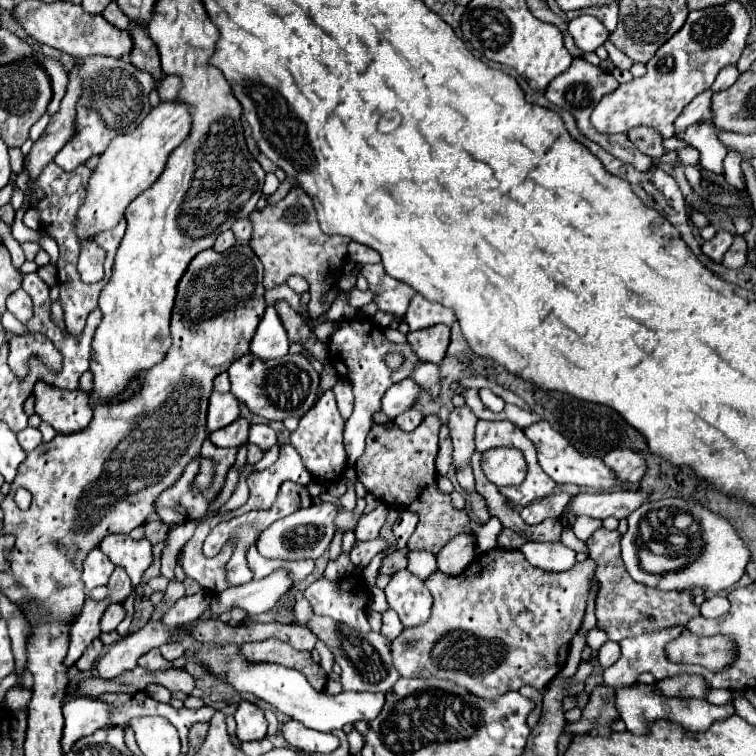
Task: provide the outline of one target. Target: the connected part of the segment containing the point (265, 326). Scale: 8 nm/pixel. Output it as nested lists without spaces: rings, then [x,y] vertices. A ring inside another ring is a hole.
[[[274,306],[266,308],[266,312],[256,328],[256,334],[250,342],[250,352],[260,360],[274,360],[274,358],[286,356],[288,346],[290,346],[288,336],[284,332],[284,326],[282,326]]]

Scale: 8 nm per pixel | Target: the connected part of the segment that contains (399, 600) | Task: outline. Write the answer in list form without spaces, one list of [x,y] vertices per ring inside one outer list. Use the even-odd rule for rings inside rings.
[[[408,570],[396,572],[384,592],[390,608],[400,616],[404,628],[418,626],[430,618],[432,594],[426,584]]]

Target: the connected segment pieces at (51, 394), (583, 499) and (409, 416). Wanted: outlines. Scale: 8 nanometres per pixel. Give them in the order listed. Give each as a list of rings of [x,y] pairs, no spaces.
[[[44,382],[34,388],[36,414],[48,422],[58,434],[74,434],[84,430],[92,420],[96,402],[82,390],[56,390]]]
[[[616,490],[616,492],[598,492],[586,494],[580,492],[572,502],[570,508],[576,516],[590,516],[590,518],[608,518],[614,516],[618,520],[628,518],[632,510],[638,510],[644,502],[648,502],[648,494],[642,490]]]
[[[410,408],[410,410],[406,410],[404,414],[400,414],[400,416],[396,416],[396,426],[400,428],[400,430],[404,430],[404,432],[412,432],[412,430],[416,430],[418,426],[420,426],[420,422],[422,422],[422,412],[418,412],[416,408]]]

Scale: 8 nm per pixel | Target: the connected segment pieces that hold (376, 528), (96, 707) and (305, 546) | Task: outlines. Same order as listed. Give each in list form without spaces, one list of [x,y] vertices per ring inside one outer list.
[[[378,506],[376,510],[372,510],[370,514],[362,514],[358,518],[358,524],[354,528],[354,534],[356,534],[356,540],[358,542],[364,542],[364,540],[374,540],[378,538],[380,534],[380,528],[382,524],[386,522],[386,514],[388,514],[388,506]]]
[[[74,698],[64,704],[64,736],[62,752],[68,754],[74,742],[84,736],[94,734],[98,728],[106,728],[110,720],[110,710],[106,702],[94,702],[92,698]]]
[[[320,502],[312,504],[310,508],[302,508],[272,526],[260,534],[258,540],[258,552],[266,558],[284,558],[284,560],[300,560],[300,558],[320,558],[334,536],[334,518],[338,514],[338,506],[332,502]]]

